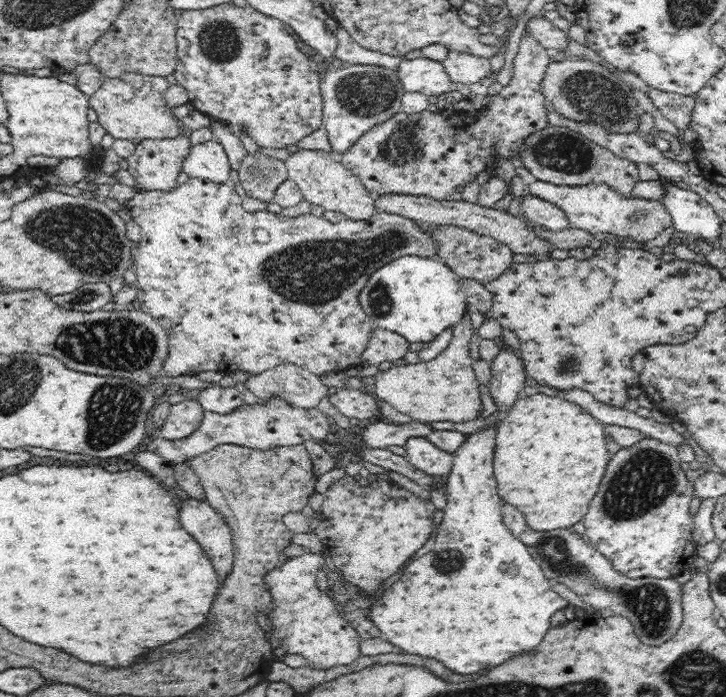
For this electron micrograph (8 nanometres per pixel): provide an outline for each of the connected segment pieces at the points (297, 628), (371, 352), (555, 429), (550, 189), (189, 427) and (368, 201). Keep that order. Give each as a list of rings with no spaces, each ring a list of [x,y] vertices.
[[[304,554],[291,558],[278,568],[266,574],[267,588],[274,596],[276,612],[272,614],[276,636],[274,642],[275,656],[282,656],[290,650],[290,654],[302,654],[309,666],[332,668],[349,665],[360,658],[360,636],[352,628],[341,613],[337,602],[332,602],[332,593],[326,594],[316,583],[316,574],[325,568],[326,556],[322,554]]]
[[[374,327],[370,335],[370,342],[362,351],[359,364],[385,367],[393,360],[403,358],[408,352],[409,345],[402,336],[382,327]]]
[[[540,393],[528,397],[521,395],[504,416],[508,418],[497,426],[494,448],[494,474],[500,496],[506,502],[518,506],[520,512],[524,512],[528,526],[537,531],[568,528],[580,522],[588,510],[590,500],[596,496],[612,458],[610,450],[606,448],[606,434],[600,422],[586,414],[578,404]]]
[[[536,180],[529,187],[528,193],[558,205],[566,213],[572,228],[590,234],[613,234],[618,239],[646,243],[673,226],[670,213],[662,201],[623,195],[606,183],[564,186]]]
[[[188,399],[183,403],[172,406],[165,422],[159,427],[164,440],[180,440],[186,438],[196,430],[204,416],[205,410],[196,401]]]
[[[301,150],[290,154],[285,160],[288,176],[301,190],[303,198],[313,204],[322,205],[324,210],[338,211],[345,215],[348,220],[368,220],[372,214],[376,213],[375,196],[367,188],[362,186],[360,179],[348,170],[341,162],[336,162],[334,156],[321,150]]]

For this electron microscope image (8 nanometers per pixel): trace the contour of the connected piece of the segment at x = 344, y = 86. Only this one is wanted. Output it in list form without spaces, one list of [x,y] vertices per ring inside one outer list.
[[[345,65],[334,70],[328,70],[321,80],[323,108],[322,124],[328,131],[332,152],[346,152],[363,134],[366,134],[374,126],[386,122],[394,114],[401,112],[401,98],[405,93],[397,68],[381,67],[376,65]]]

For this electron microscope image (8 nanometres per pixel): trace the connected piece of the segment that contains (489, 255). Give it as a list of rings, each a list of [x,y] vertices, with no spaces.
[[[418,225],[425,227],[427,235],[433,238],[433,241],[437,244],[435,248],[436,258],[454,271],[459,279],[464,281],[471,279],[486,286],[512,265],[513,252],[508,246],[499,243],[492,237],[456,225]]]

